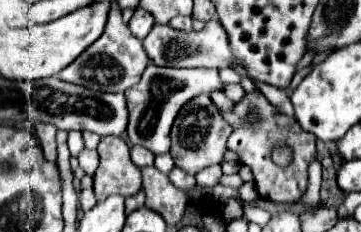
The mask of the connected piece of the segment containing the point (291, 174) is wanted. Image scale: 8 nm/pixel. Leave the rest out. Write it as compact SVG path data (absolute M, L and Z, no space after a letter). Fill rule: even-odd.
M259 90L249 92L231 112L221 110L221 114L223 114L223 118L227 118L227 122L231 126L235 126L233 134L229 136L227 146L229 146L229 150L239 154L241 164L247 164L253 170L259 196L273 200L273 202L301 200L307 190L307 166L315 156L315 134L303 130L295 118L281 114L281 110L275 108L273 104L269 104L269 100ZM251 110L257 114L257 118L249 122L247 116ZM277 146L287 146L293 152L293 160L285 168L277 166L271 160L271 148L277 148Z

